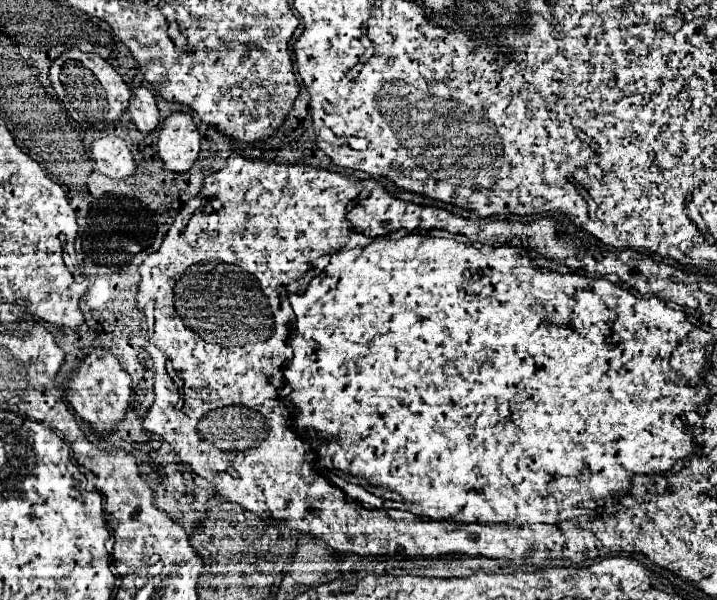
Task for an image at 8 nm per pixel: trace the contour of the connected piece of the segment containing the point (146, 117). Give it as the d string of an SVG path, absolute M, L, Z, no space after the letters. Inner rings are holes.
M148 88L132 90L128 114L142 134L150 134L160 124L160 114L154 102L154 94Z

